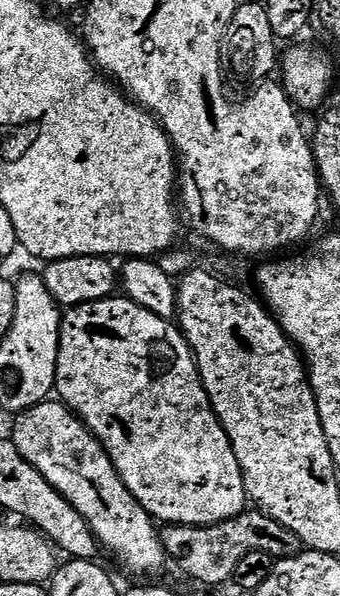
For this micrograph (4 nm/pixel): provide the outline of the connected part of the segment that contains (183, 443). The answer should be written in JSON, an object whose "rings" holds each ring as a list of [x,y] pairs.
{"rings":[[[111,295],[102,301],[89,301],[83,305],[67,308],[61,314],[60,324],[56,329],[58,347],[52,361],[52,389],[53,392],[58,392],[57,400],[84,424],[89,436],[97,442],[100,449],[100,444],[102,444],[101,452],[104,457],[104,452],[106,452],[107,457],[105,460],[118,474],[126,492],[137,502],[138,509],[143,509],[150,514],[155,522],[162,521],[161,523],[166,525],[215,525],[230,517],[239,516],[238,497],[226,486],[226,465],[222,462],[221,455],[218,454],[218,445],[214,442],[209,427],[206,426],[205,415],[198,410],[197,403],[190,398],[189,391],[182,386],[182,381],[178,378],[177,371],[174,370],[174,353],[170,350],[169,343],[165,341],[166,333],[162,330],[161,323],[158,322],[158,316],[157,312],[143,309],[141,305],[135,305],[133,301],[122,295]]]}

